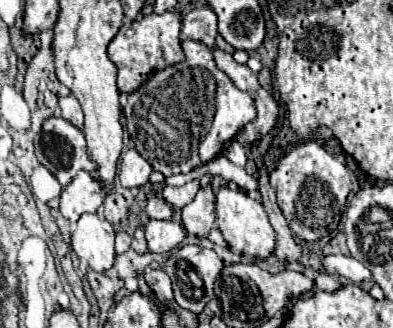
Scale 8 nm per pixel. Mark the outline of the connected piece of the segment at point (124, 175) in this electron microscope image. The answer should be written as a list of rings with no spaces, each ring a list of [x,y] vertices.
[[[128,150],[120,160],[118,178],[125,188],[140,188],[148,182],[150,172],[150,164],[136,150]]]

